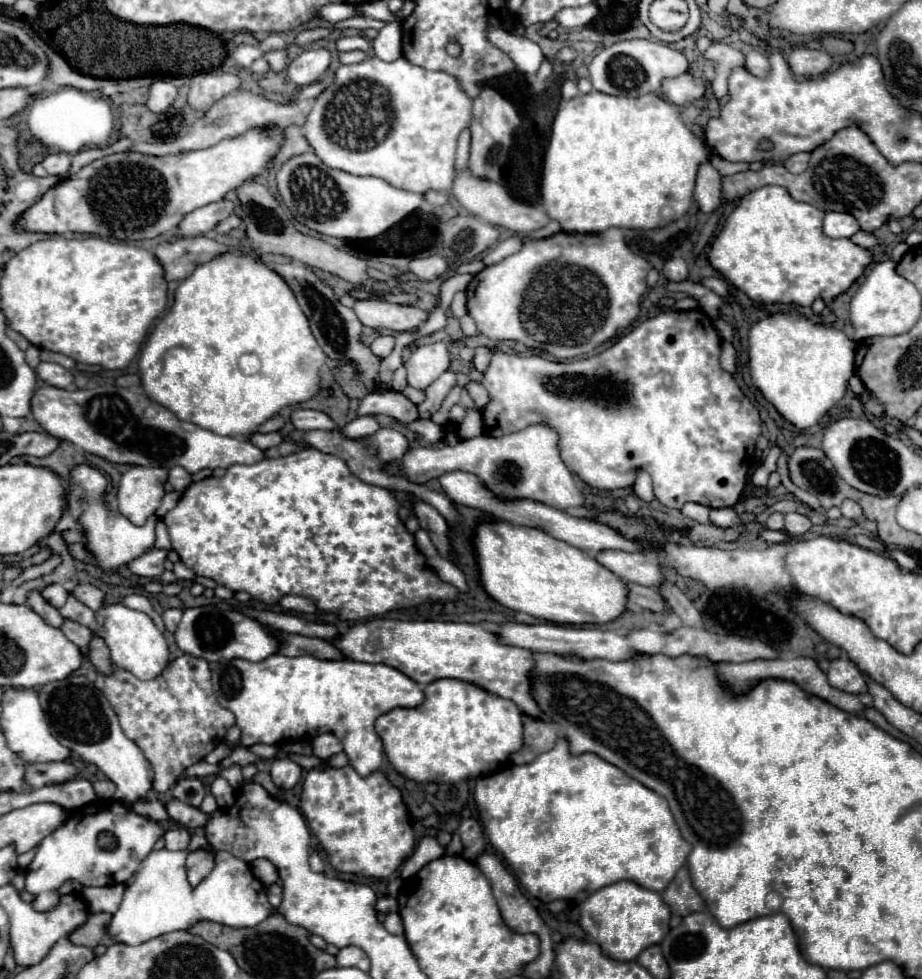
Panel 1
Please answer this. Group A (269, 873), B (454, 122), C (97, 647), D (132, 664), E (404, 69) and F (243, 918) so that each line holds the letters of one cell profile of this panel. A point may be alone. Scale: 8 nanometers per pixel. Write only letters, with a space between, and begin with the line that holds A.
A
B E
C
D
F

